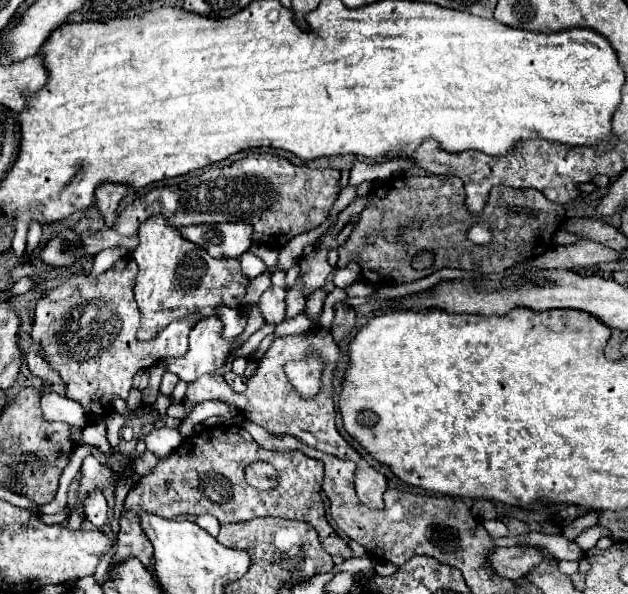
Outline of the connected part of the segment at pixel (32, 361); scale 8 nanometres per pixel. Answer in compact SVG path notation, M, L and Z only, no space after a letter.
M32 344L32 346L30 346L28 358L26 358L30 372L34 376L42 378L42 380L49 380L58 394L66 396L66 388L62 380L60 380L59 374L48 368L50 364L46 364L46 360L42 358L42 354L38 354L38 350L40 350L40 346L38 346L38 344Z

